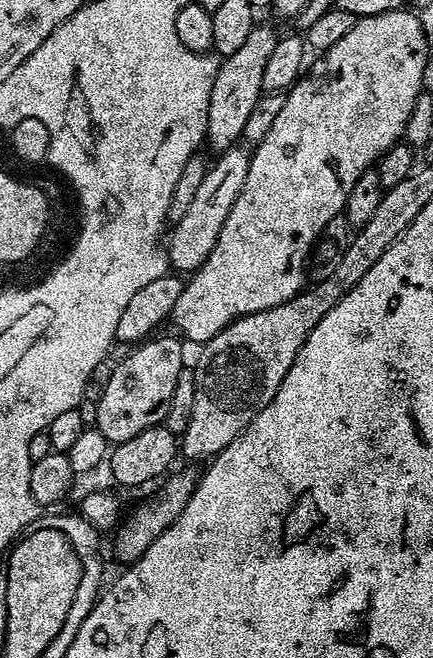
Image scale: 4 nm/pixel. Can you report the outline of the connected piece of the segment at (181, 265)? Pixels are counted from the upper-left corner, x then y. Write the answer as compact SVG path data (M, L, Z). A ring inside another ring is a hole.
M233 146L219 153L215 159L216 161L213 159L209 163L208 172L198 185L198 191L194 193L186 215L171 225L170 235L166 240L168 263L180 274L195 272L202 266L202 262L206 262L206 258L210 258L210 250L214 250L214 242L218 242L218 234L222 234L222 222L226 222L226 214L230 214L230 206L234 206L246 182L250 159L247 147Z

